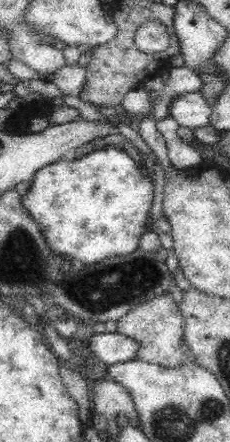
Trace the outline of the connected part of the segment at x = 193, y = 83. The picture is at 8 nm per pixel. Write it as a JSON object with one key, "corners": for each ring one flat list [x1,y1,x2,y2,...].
{"corners":[[181,66,169,70,169,83,161,91,161,97,153,105,153,115,161,119,170,114,170,105,174,103,174,97,187,93,198,92,198,89,205,83,201,72,191,70,189,67]]}

